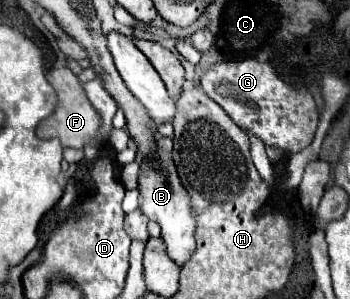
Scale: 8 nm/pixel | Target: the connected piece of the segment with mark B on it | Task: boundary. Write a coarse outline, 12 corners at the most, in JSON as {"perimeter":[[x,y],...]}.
{"perimeter":[[157,140],[157,164],[143,162],[139,206],[161,226],[169,258],[195,252],[195,218],[171,160]]}

